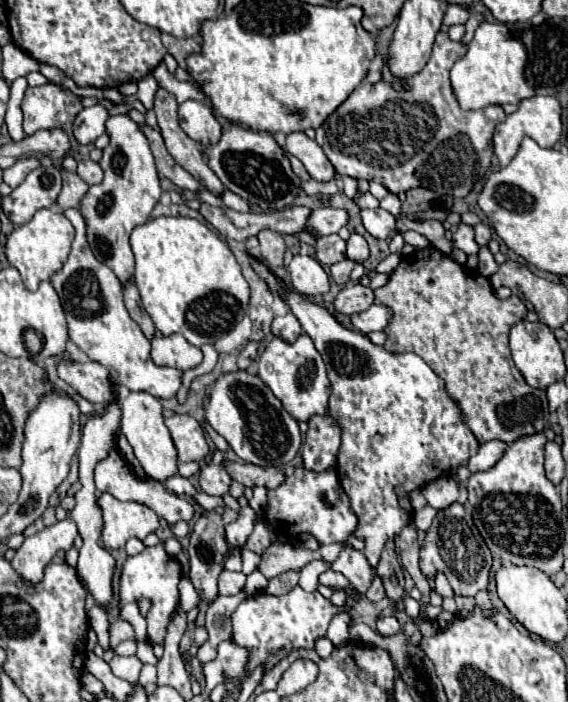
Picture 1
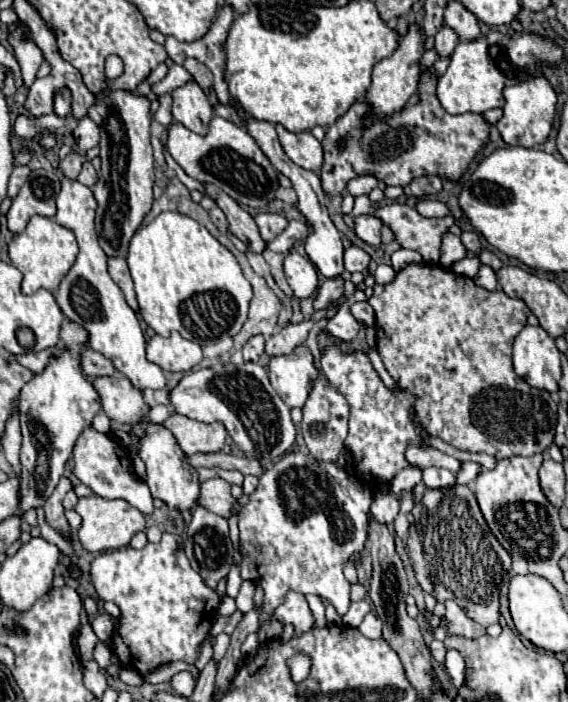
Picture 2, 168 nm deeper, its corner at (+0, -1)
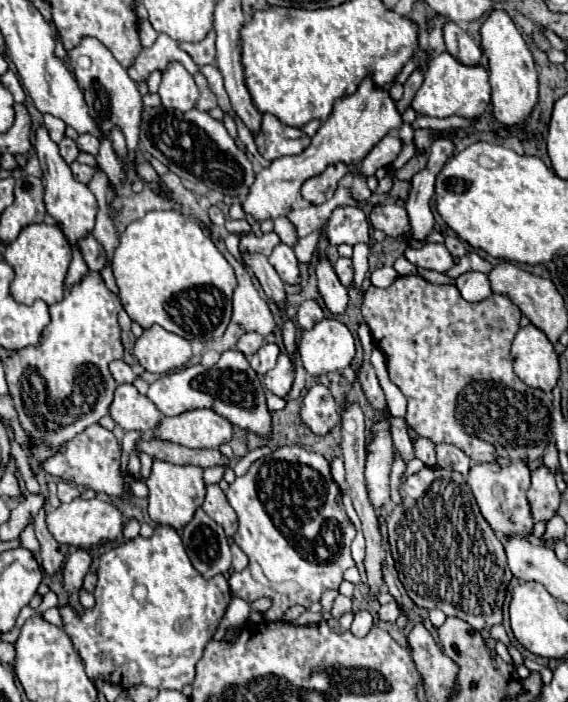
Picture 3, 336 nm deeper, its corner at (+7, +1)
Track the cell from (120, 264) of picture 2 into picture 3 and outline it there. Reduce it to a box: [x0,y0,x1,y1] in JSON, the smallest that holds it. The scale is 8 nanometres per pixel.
[80,234,108,272]

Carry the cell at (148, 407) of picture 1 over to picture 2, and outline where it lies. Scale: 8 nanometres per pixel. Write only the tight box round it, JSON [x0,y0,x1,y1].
[131,422,201,512]

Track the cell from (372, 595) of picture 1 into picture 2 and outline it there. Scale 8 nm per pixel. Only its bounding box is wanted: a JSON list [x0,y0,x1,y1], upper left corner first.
[343,600,371,628]

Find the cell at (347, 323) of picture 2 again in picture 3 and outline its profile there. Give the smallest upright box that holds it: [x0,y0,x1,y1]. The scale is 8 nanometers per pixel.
[300,318,354,376]

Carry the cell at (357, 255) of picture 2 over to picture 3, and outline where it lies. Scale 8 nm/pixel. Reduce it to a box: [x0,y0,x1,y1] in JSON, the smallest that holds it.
[334,258,352,288]

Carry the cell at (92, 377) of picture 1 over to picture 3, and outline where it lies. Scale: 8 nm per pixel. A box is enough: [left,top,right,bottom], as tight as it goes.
[110,384,160,432]

